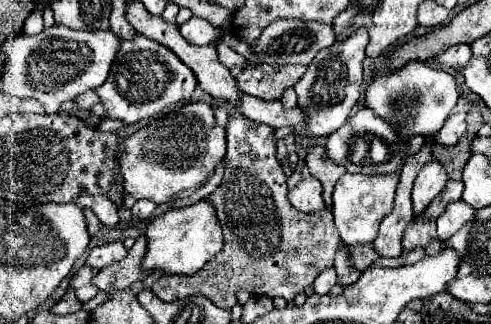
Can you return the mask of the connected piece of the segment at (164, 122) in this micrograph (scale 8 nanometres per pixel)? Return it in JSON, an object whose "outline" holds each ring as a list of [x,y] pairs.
{"outline":[[[201,101],[189,103],[181,113],[155,119],[125,139],[125,151],[119,157],[123,187],[135,199],[151,199],[157,205],[167,203],[179,191],[199,187],[215,171],[225,151],[225,129],[215,121],[213,109]]]}

